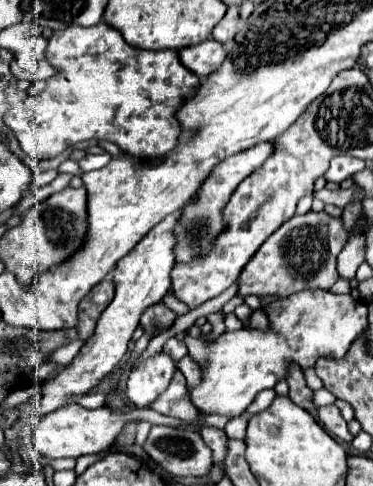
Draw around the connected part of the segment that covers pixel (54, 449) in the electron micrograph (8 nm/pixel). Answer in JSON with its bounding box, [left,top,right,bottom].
[31,403,187,459]

